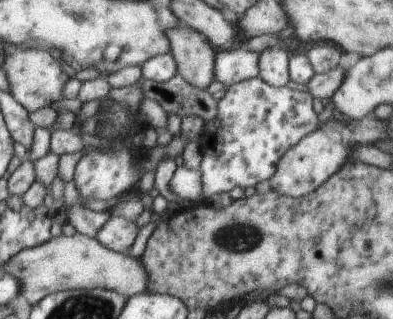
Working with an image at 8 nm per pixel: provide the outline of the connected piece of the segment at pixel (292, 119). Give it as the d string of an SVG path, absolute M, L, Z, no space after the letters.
M259 76L246 79L234 86L229 86L223 98L218 101L218 114L214 120L204 125L204 133L199 139L203 159L199 170L202 174L204 196L211 200L222 192L234 188L256 186L258 182L269 180L276 172L276 164L293 146L296 146L306 134L314 132L321 125L314 112L314 98L306 90L294 90L290 86L274 88L266 84Z

